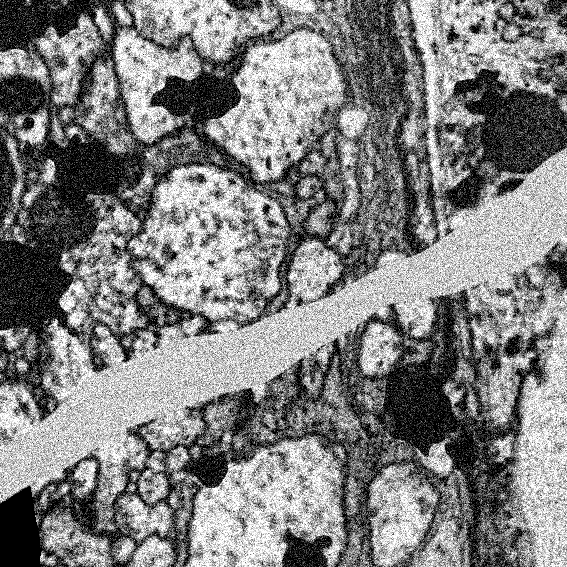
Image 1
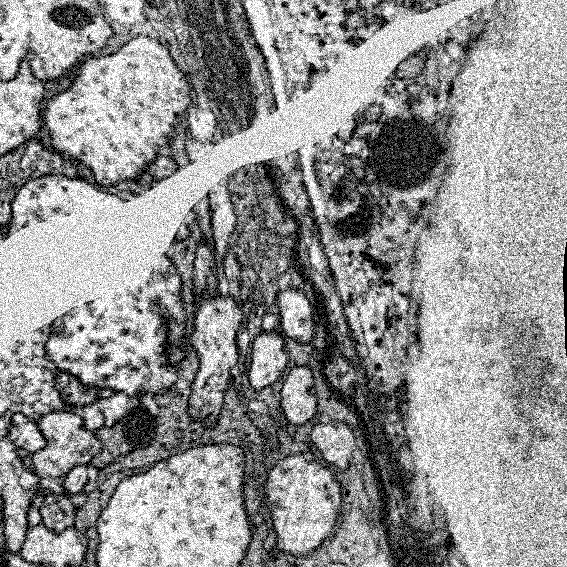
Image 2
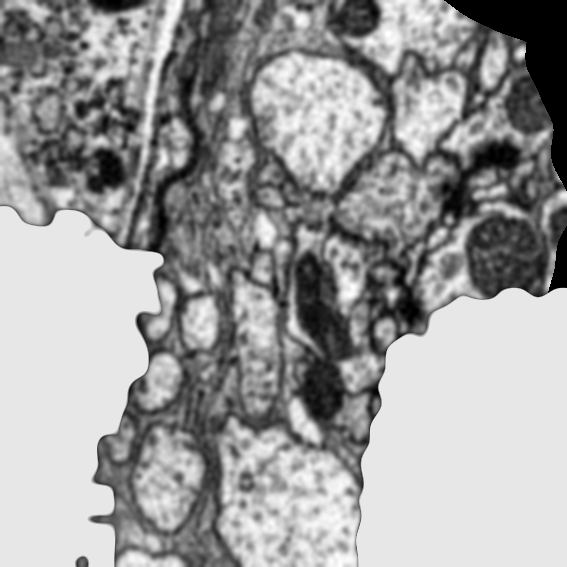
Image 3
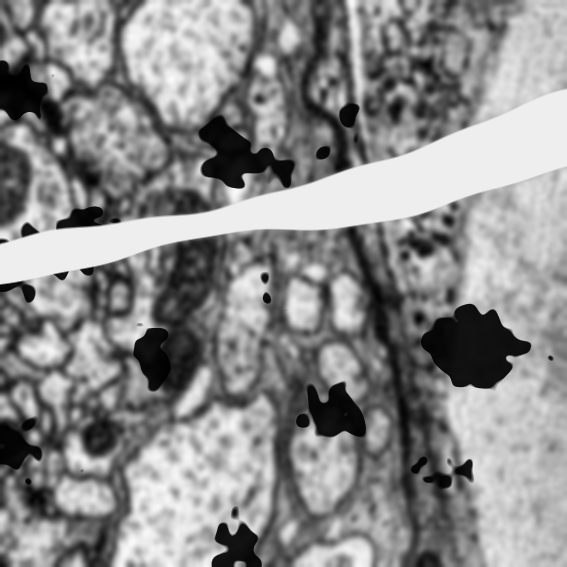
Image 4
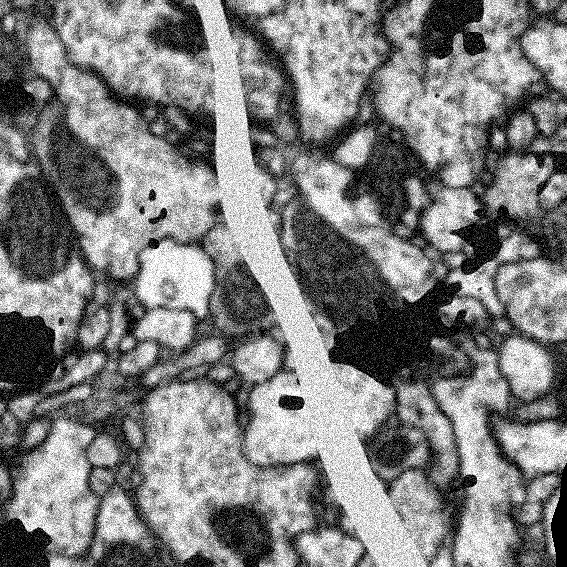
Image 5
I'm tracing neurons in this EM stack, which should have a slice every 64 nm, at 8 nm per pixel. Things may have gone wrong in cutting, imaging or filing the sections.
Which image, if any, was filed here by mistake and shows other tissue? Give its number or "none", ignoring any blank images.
5

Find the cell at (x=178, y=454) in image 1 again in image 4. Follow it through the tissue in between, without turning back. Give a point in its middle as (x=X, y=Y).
(x=108, y=398)

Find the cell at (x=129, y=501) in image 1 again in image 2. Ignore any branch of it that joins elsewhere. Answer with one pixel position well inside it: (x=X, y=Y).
(x=66, y=549)

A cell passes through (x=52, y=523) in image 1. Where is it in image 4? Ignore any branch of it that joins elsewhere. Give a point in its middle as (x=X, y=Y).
(x=31, y=545)

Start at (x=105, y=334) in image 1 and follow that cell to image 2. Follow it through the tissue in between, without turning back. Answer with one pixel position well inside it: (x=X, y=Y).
(x=23, y=432)

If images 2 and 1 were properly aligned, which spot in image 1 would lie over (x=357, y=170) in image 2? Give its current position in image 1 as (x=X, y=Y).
(x=475, y=140)

